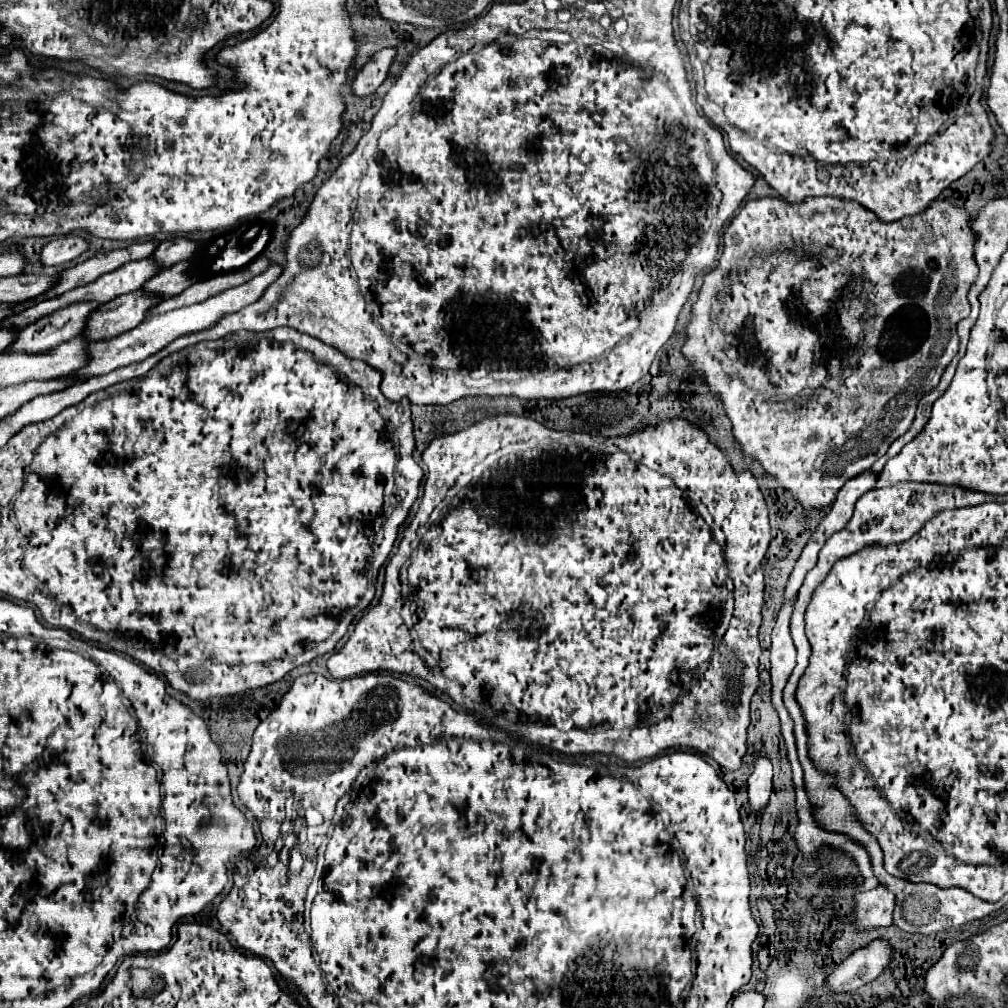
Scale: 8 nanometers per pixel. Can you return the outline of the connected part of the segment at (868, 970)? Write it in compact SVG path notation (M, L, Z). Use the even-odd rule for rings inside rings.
M875 939L869 945L853 951L837 969L829 975L827 985L835 993L855 991L873 979L877 979L891 963L893 947L887 939Z

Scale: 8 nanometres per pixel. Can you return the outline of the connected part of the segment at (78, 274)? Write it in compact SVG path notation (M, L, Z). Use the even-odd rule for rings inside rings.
M145 241L145 243L133 243L125 249L117 249L117 251L111 251L111 253L99 253L75 267L69 267L69 269L63 269L59 275L61 275L61 283L57 283L57 287L53 287L53 291L45 291L45 295L39 295L37 299L29 299L29 301L23 301L17 305L19 311L35 305L37 301L43 301L43 299L53 299L55 295L61 295L69 289L75 289L75 287L81 287L81 285L87 285L95 279L99 279L101 275L105 273L111 273L119 267L123 267L125 263L129 261L137 261L137 259L145 259L149 253L153 253L157 247L157 241Z

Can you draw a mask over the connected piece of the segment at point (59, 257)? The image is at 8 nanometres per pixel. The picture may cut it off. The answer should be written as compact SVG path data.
M67 235L47 243L39 253L39 261L41 265L61 265L79 257L85 249L87 249L87 243L81 237Z

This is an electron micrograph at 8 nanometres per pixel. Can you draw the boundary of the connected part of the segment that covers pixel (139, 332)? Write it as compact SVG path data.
M271 265L267 271L259 273L257 277L253 277L251 281L247 281L245 285L241 287L233 287L233 289L227 289L215 297L209 297L207 301L203 303L197 303L197 305L189 305L189 307L181 307L181 309L175 309L175 311L169 311L165 315L155 315L151 319L145 319L145 323L141 323L141 327L135 327L133 331L125 331L125 335L117 335L109 341L95 341L89 345L87 349L87 365L81 367L81 371L77 371L75 375L81 375L81 381L83 377L89 379L89 377L95 377L95 375L103 375L103 373L109 373L117 367L123 367L123 365L129 365L129 363L137 363L153 353L157 353L159 349L163 349L165 345L169 345L173 339L185 335L185 333L193 333L193 331L201 331L205 327L211 327L215 325L223 313L231 313L231 311L237 311L253 301L257 301L263 293L263 289L277 279L277 275L281 273L281 267L279 265Z

